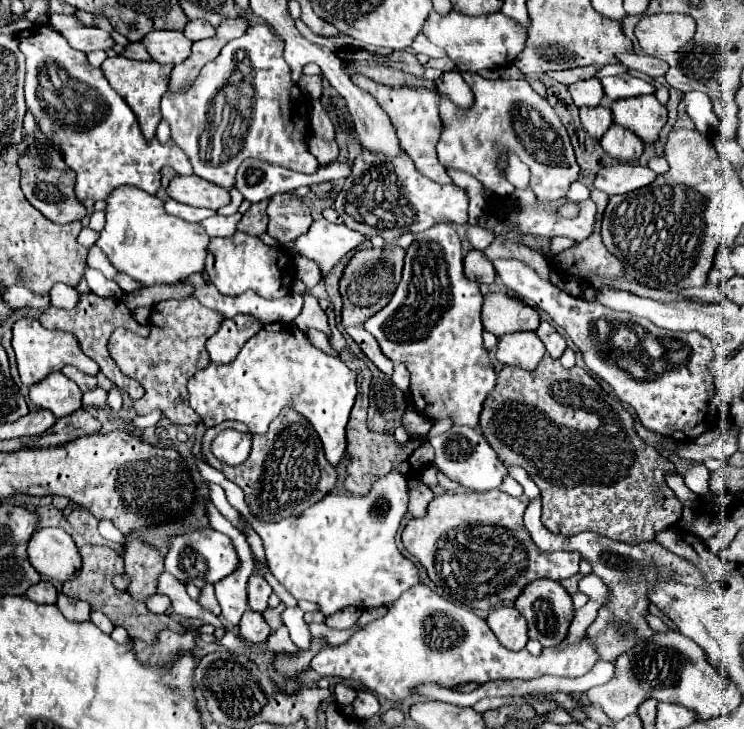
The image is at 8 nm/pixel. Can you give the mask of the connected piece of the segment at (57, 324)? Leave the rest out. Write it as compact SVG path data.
M80 293L80 299L78 299L78 305L74 309L56 309L56 307L48 307L42 315L40 315L40 323L46 327L46 329L60 329L60 331L70 331L76 335L78 343L80 343L80 349L90 357L94 359L102 373L114 383L118 385L122 391L126 391L134 401L140 399L144 395L144 387L136 381L136 379L130 379L126 377L118 365L112 361L112 357L108 355L108 349L106 349L106 343L108 343L108 337L114 329L118 327L124 327L140 337L148 337L150 335L150 329L148 325L140 325L136 323L136 319L132 317L132 311L126 307L126 303L122 299L116 299L116 297L100 297L96 293Z

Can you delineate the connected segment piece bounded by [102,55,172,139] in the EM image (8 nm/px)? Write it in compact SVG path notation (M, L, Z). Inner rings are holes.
M114 55L114 57L108 57L104 63L102 63L102 71L108 79L108 83L112 85L112 89L122 95L122 99L130 105L130 109L134 111L138 123L140 123L140 131L146 139L152 139L154 133L156 133L156 127L162 119L160 115L160 99L162 95L166 93L166 85L168 85L168 79L170 79L170 71L172 71L172 65L160 65L160 63L154 63L154 61L132 61L128 57L122 57L122 55Z

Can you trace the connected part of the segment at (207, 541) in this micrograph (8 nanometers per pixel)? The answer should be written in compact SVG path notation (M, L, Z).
M196 529L192 533L170 537L168 551L164 555L164 571L174 575L182 583L194 583L196 587L204 587L206 583L216 583L224 579L232 569L236 569L236 553L226 535L216 529Z

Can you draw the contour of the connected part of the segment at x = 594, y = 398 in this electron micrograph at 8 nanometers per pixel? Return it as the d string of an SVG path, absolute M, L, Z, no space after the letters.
M546 355L534 371L504 367L498 373L496 389L488 395L488 401L484 401L480 427L498 457L504 463L524 467L540 487L542 523L552 533L572 537L582 531L594 531L608 539L636 545L654 541L660 531L674 527L682 519L682 505L666 483L666 473L676 471L674 463L656 453L656 449L648 449L648 445L636 437L632 413L578 365L564 369L558 359Z

